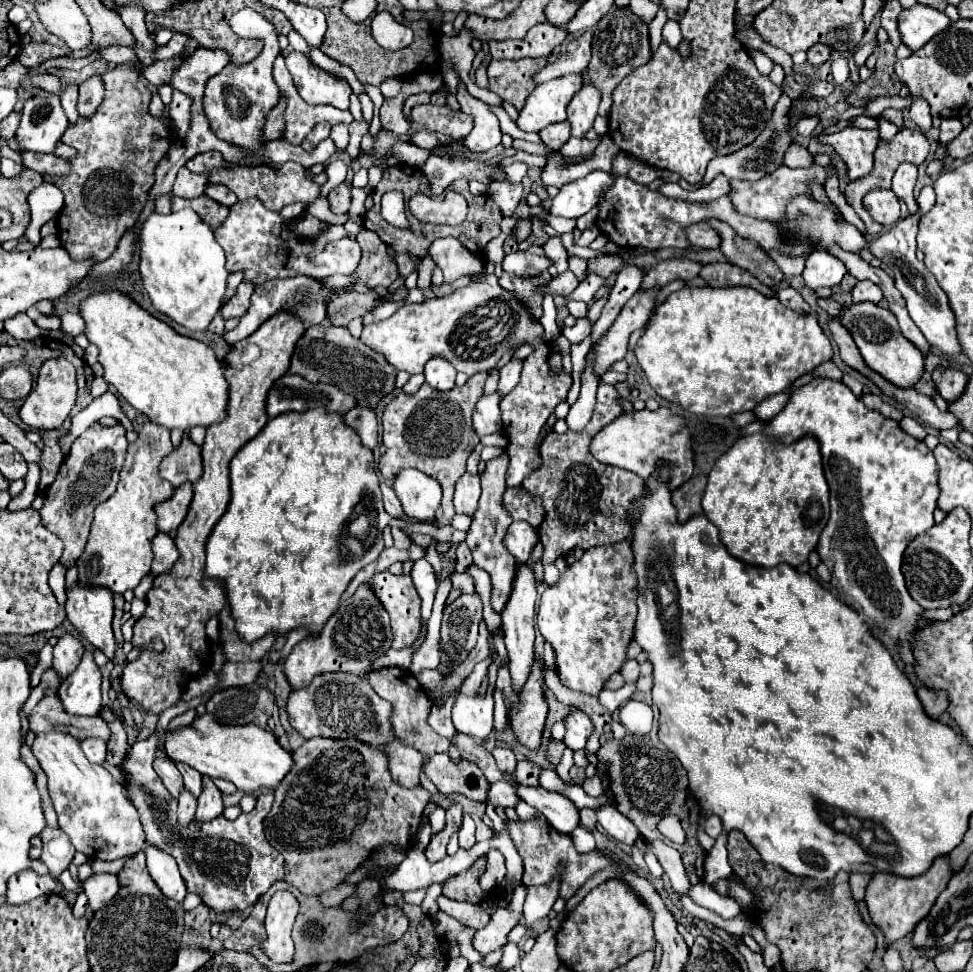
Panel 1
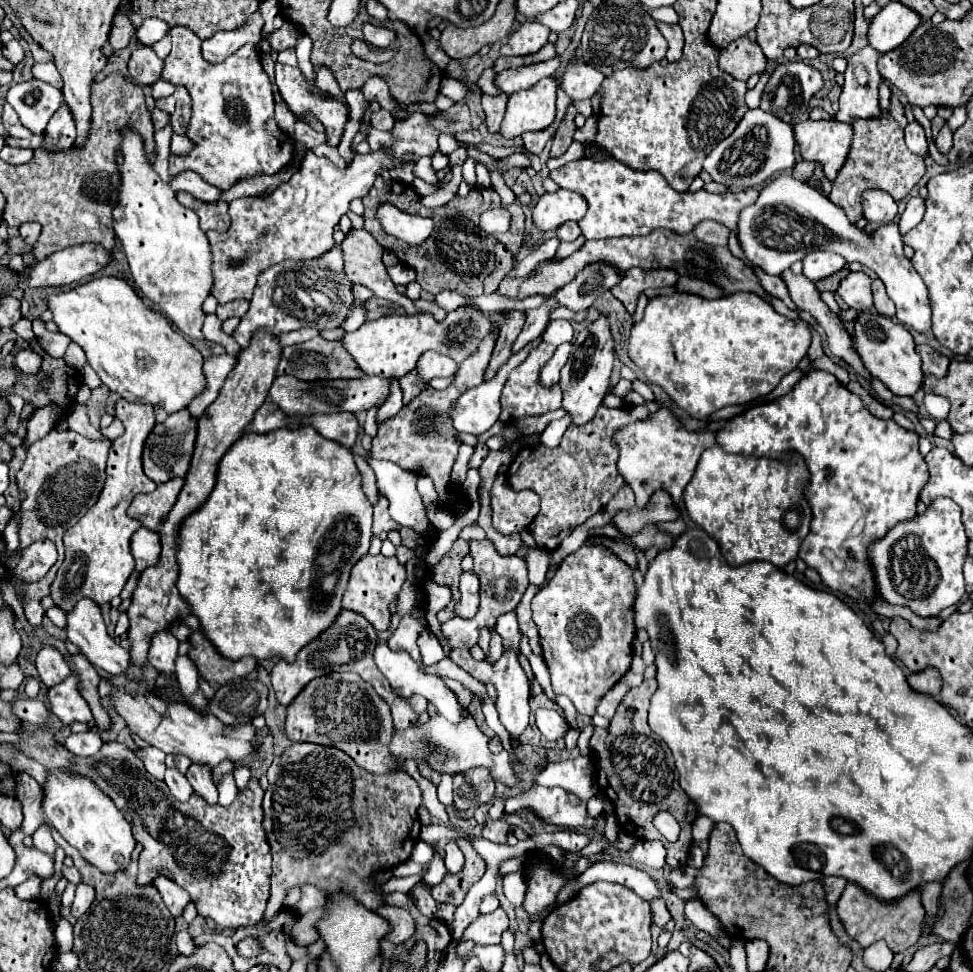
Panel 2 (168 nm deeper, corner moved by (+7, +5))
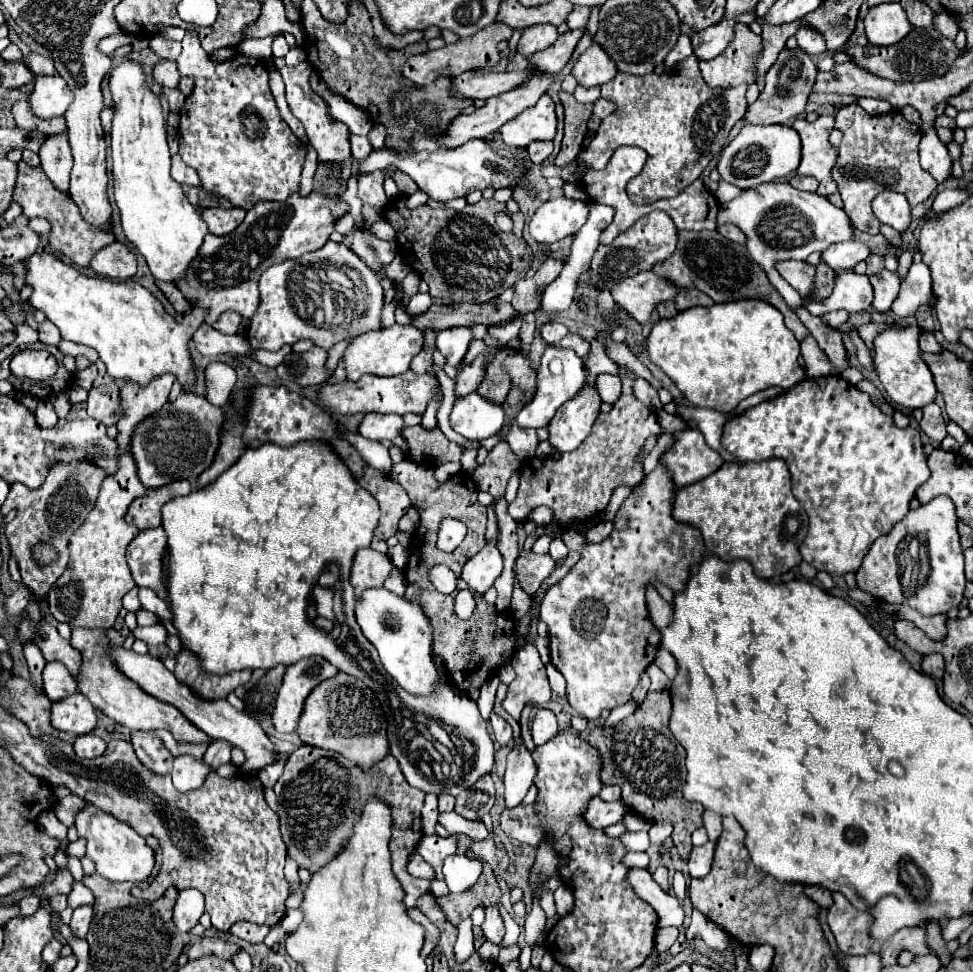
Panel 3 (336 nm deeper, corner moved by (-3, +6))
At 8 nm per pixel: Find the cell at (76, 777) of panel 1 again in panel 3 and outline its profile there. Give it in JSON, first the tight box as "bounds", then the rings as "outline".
{"bounds":[75,803,155,883],"outline":[[[93,803],[79,809],[75,815],[75,827],[79,837],[87,841],[87,857],[95,863],[97,873],[109,881],[133,881],[139,883],[149,877],[155,857],[153,849],[145,843],[145,839],[125,821],[115,819],[111,813],[99,809]]]}

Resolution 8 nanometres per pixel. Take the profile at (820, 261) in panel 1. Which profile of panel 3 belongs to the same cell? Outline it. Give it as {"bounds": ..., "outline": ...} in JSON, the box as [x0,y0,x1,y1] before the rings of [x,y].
{"bounds":[821,241,871,271],"outline":[[[841,241],[839,245],[831,245],[821,259],[833,269],[833,271],[843,271],[843,269],[853,269],[859,261],[865,261],[871,255],[871,249],[859,241]]]}

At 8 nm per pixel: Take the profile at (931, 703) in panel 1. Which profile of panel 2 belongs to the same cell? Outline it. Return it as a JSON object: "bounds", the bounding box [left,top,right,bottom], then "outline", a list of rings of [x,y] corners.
{"bounds":[909,666,941,696],"outline":[[[929,666],[921,672],[913,672],[909,674],[909,686],[915,688],[917,692],[925,692],[925,694],[931,694],[931,696],[937,696],[941,692],[941,676],[939,676],[939,670]]]}

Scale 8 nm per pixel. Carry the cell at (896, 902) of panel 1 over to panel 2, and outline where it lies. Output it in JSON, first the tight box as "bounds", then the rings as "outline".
{"bounds":[837,882,925,954],"outline":[[[849,882],[845,886],[841,898],[837,900],[837,916],[843,922],[847,934],[851,938],[855,938],[861,948],[867,948],[867,946],[875,944],[877,940],[885,940],[887,946],[891,948],[891,952],[899,954],[899,952],[905,952],[911,946],[915,946],[917,940],[921,938],[921,924],[923,924],[925,910],[921,908],[919,892],[911,892],[909,896],[901,898],[901,902],[883,904],[883,902],[875,900],[873,896],[865,894],[859,886]]]}

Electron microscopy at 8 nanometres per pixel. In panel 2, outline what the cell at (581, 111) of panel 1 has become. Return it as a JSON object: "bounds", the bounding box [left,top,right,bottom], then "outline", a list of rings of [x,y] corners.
{"bounds":[561,58,605,100],"outline":[[[577,58],[565,66],[561,88],[571,96],[571,100],[585,100],[599,90],[603,78],[605,76],[599,70]]]}

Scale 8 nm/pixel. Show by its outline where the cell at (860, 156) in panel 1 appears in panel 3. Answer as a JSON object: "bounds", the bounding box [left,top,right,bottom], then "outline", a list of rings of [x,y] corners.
{"bounds":[793,115,837,195],"outline":[[[821,115],[817,121],[809,123],[807,119],[799,119],[793,123],[797,133],[801,135],[803,151],[801,165],[797,169],[799,175],[813,175],[819,181],[819,195],[829,195],[837,191],[837,183],[831,175],[831,169],[837,163],[837,149],[829,143],[829,133],[835,127],[835,117]]]}

